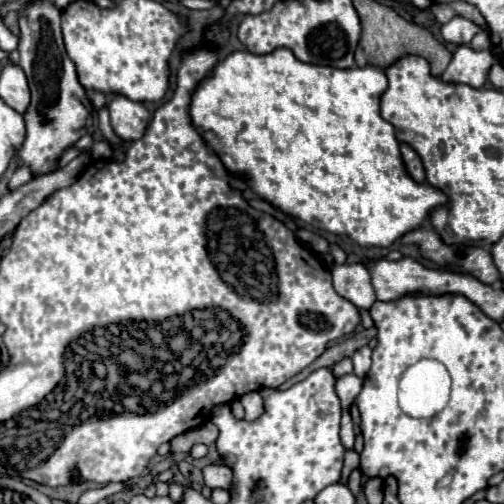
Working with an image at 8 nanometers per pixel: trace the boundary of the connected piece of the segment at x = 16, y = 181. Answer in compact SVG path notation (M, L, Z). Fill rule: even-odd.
M28 167L18 168L9 180L9 190L13 191L30 180L31 171Z

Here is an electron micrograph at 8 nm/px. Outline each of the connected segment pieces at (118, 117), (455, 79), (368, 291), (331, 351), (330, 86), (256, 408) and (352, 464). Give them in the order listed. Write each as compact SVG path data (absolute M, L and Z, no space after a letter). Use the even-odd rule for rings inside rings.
M117 95L107 105L107 109L109 109L111 127L123 141L137 141L145 135L151 115L141 103Z
M461 45L449 63L449 67L443 71L441 79L451 83L465 83L471 87L483 87L487 79L489 67L495 63L495 55L485 51L473 51L467 45Z
M335 263L331 267L335 291L355 303L359 309L369 309L375 301L375 289L371 285L369 269L363 263Z
M363 329L363 331L359 331L359 333L355 333L355 335L351 335L349 339L345 339L345 341L339 341L339 343L335 343L335 345L331 345L317 361L313 361L313 365L309 365L309 367L305 367L297 377L293 377L293 379L289 379L287 383L283 383L283 385L279 385L277 387L277 391L285 391L285 389L289 389L289 387L293 387L295 383L299 383L299 381L303 381L305 377L309 377L315 369L321 369L321 367L331 367L331 365L335 365L337 361L341 361L341 359L345 359L345 357L351 357L359 347L363 347L363 345L367 345L371 339L375 337L375 329Z
M279 47L279 49L275 49L271 53L265 53L265 55L255 55L255 53L249 53L249 51L233 51L219 65L213 67L209 77L205 77L195 87L195 91L191 93L189 113L191 113L191 121L193 121L195 129L203 137L205 145L223 161L227 171L231 175L243 179L247 183L247 187L253 189L253 193L257 193L259 197L271 201L275 207L279 207L287 215L291 215L295 219L301 219L303 223L309 223L317 229L325 229L325 231L331 231L335 235L349 235L353 241L357 241L359 245L367 245L367 247L389 247L393 241L397 241L407 231L421 227L421 223L427 219L429 211L437 205L443 205L447 201L447 197L439 189L433 189L427 183L425 185L415 183L405 173L401 153L399 153L399 141L395 137L395 129L393 129L391 123L387 123L379 115L379 97L385 89L387 89L387 77L381 69L377 69L373 65L351 67L351 69L311 65L311 63L299 61L285 47Z
M257 391L243 395L241 403L245 407L245 421L255 421L257 417L261 417L261 413L265 413L265 401Z
M345 449L345 463L343 463L343 473L341 473L341 479L339 483L347 485L347 479L351 475L353 469L359 467L359 453L355 449Z

